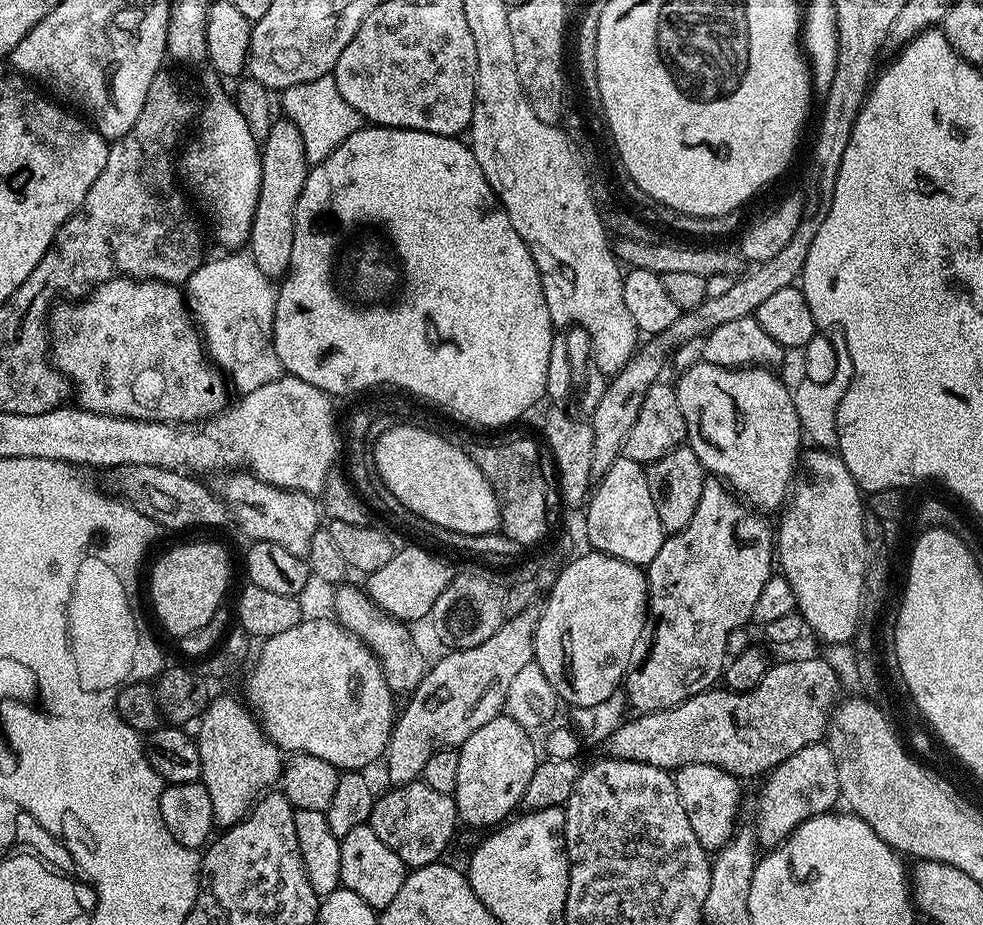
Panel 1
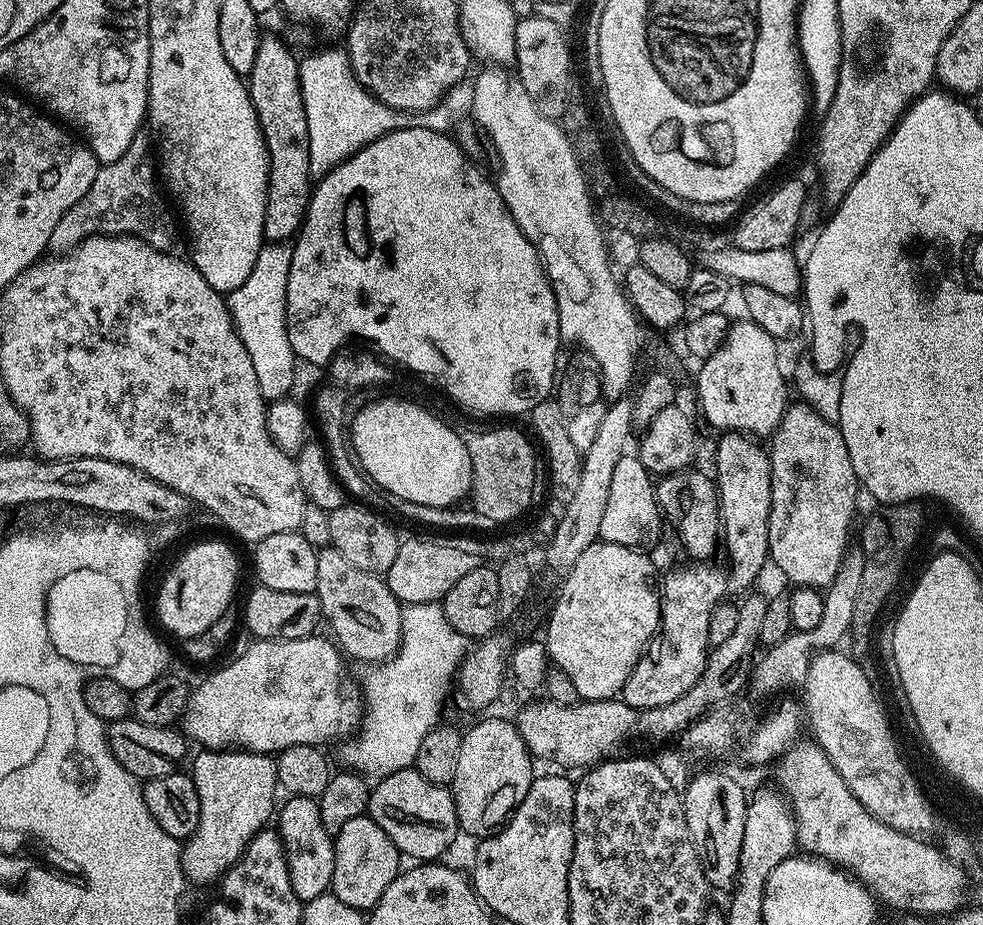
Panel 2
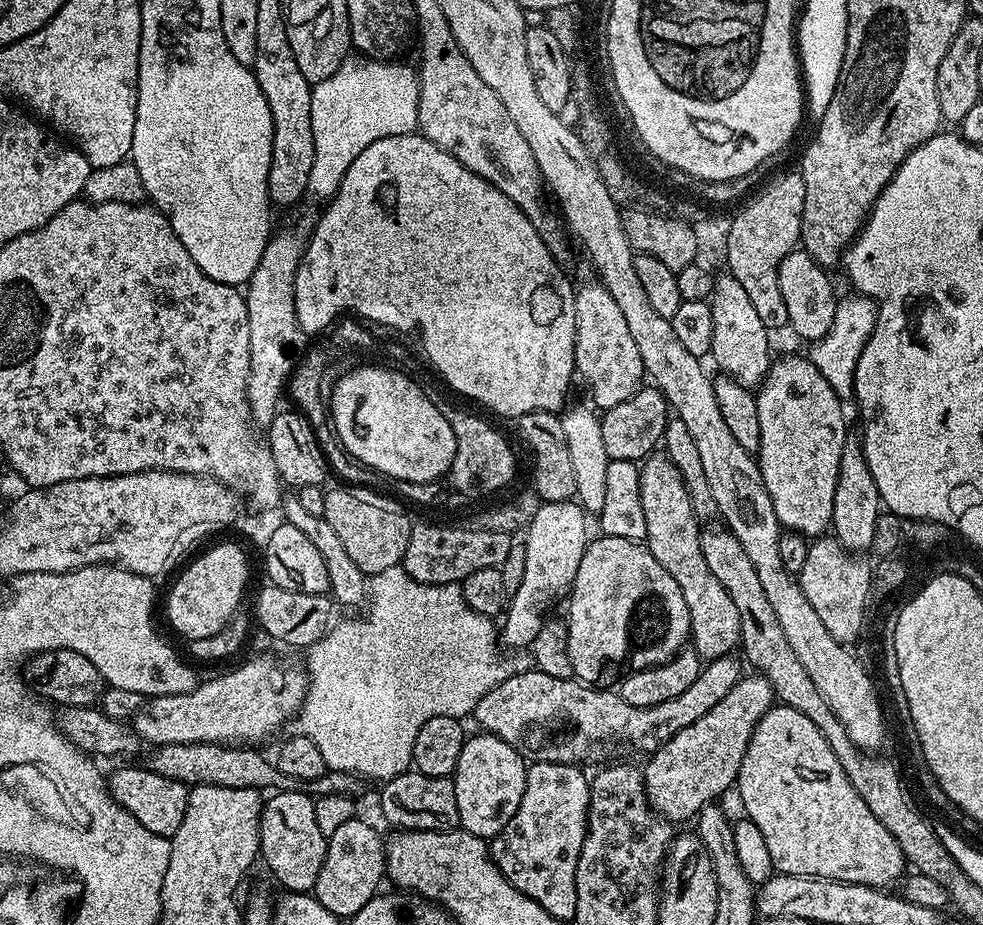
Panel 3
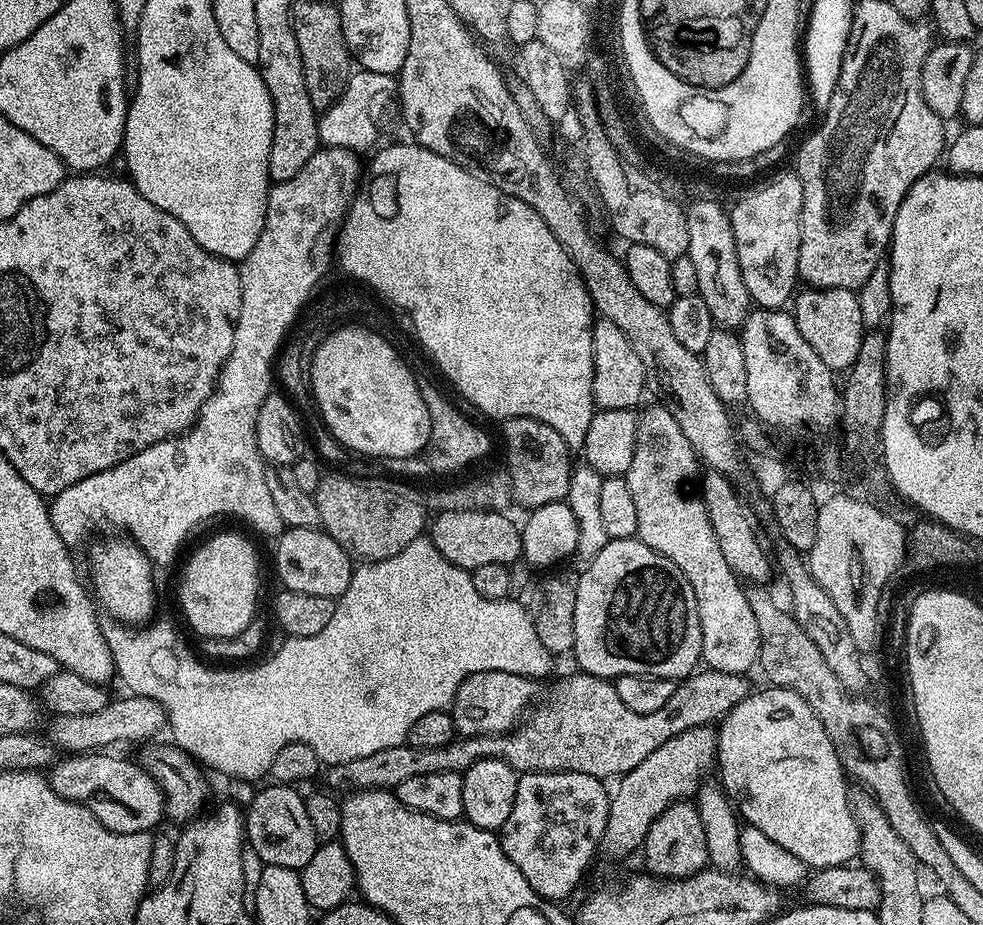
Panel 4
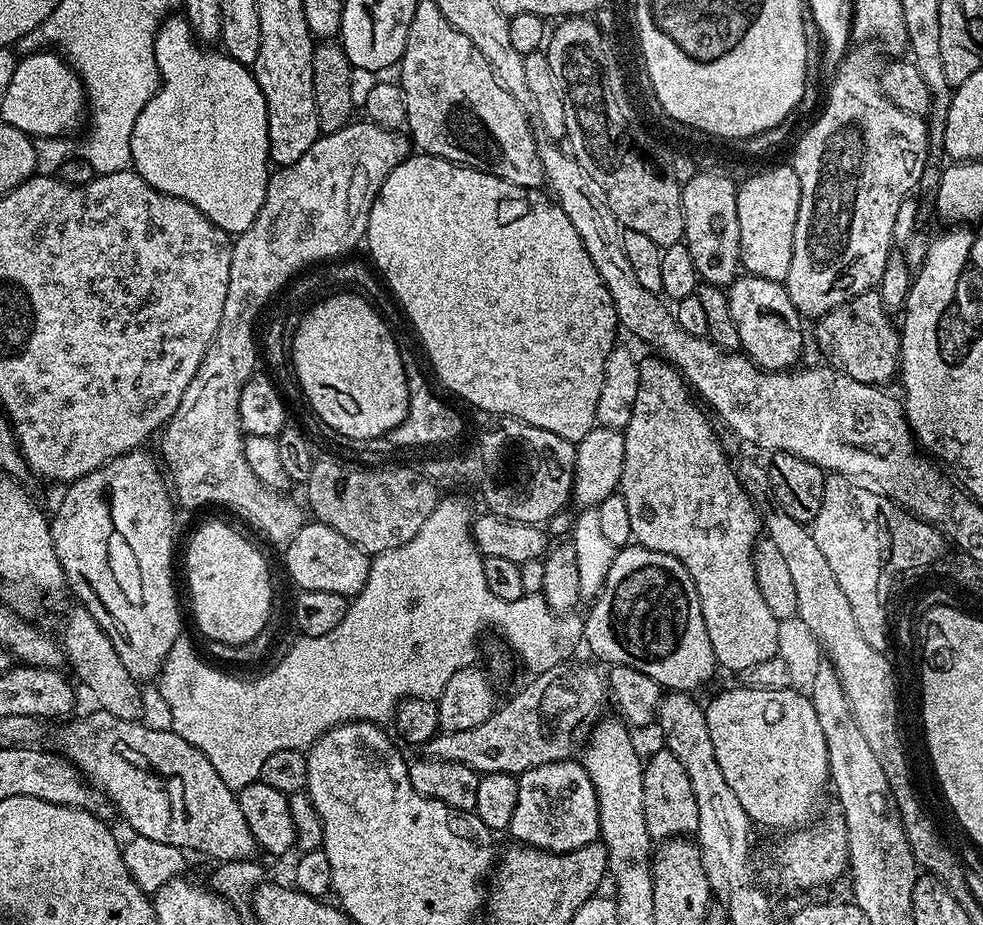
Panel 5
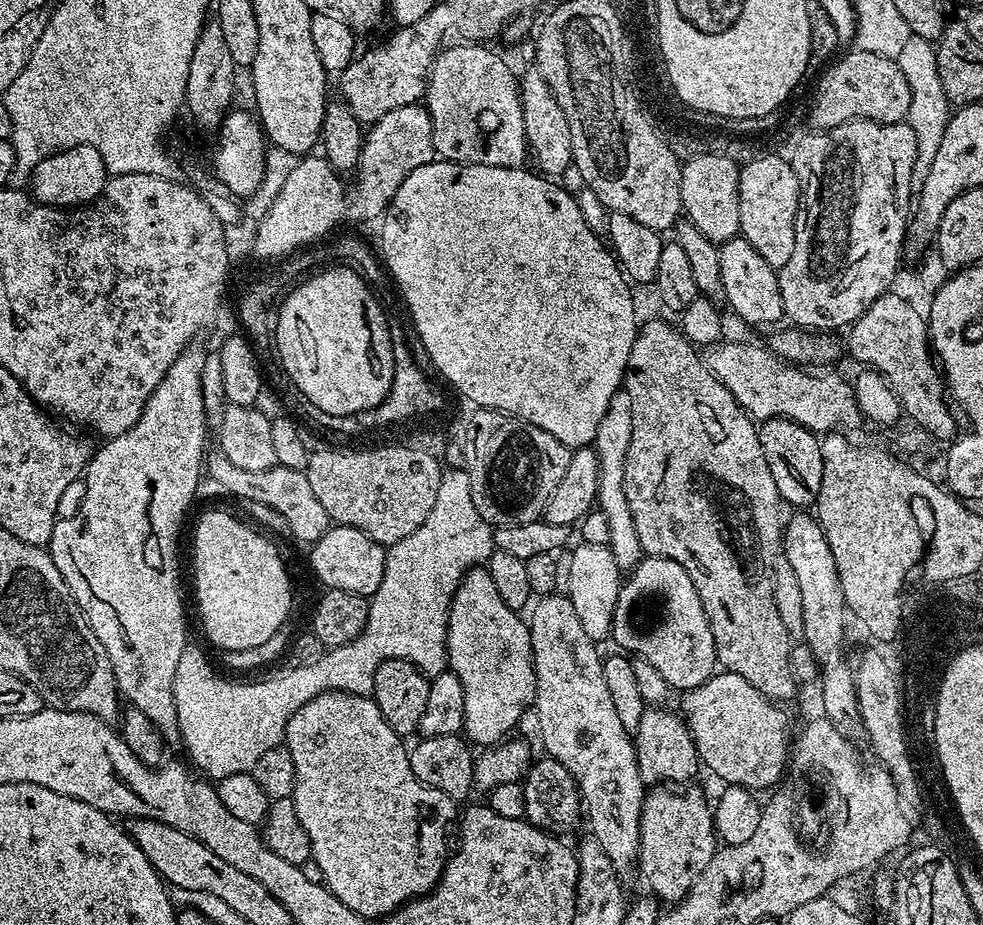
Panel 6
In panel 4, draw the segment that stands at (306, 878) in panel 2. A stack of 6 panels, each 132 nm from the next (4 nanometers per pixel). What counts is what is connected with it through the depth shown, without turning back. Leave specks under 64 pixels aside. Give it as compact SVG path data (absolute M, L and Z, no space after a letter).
M269 783L269 788L264 788L252 801L249 802L248 808L244 812L244 835L246 837L247 847L254 855L260 859L261 865L269 864L270 866L286 866L287 868L301 869L314 858L314 850L318 843L314 834L314 826L310 822L310 817L306 814L304 805L304 796L301 795L295 787L287 784Z

